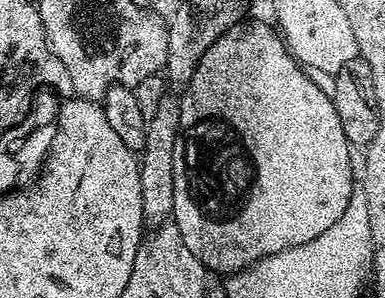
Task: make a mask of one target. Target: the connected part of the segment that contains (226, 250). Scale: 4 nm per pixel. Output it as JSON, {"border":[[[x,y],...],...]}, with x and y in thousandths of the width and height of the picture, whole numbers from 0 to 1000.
{"border":[[[629,67],[597,91],[553,151],[522,188],[509,215],[496,272],[483,282],[470,315],[465,372],[475,379],[475,419],[465,426],[460,477],[468,483],[468,537],[460,550],[457,607],[470,628],[455,641],[449,742],[470,779],[481,819],[491,819],[491,846],[522,872],[545,906],[571,926],[597,926],[616,906],[631,906],[660,886],[670,866],[730,846],[753,826],[792,819],[844,765],[865,765],[875,738],[896,711],[917,648],[912,628],[912,517],[917,497],[901,480],[896,443],[886,430],[886,403],[875,389],[865,329],[834,309],[823,285],[795,252],[790,225],[769,205],[748,168],[738,128],[712,84],[691,87],[683,74]]]}

